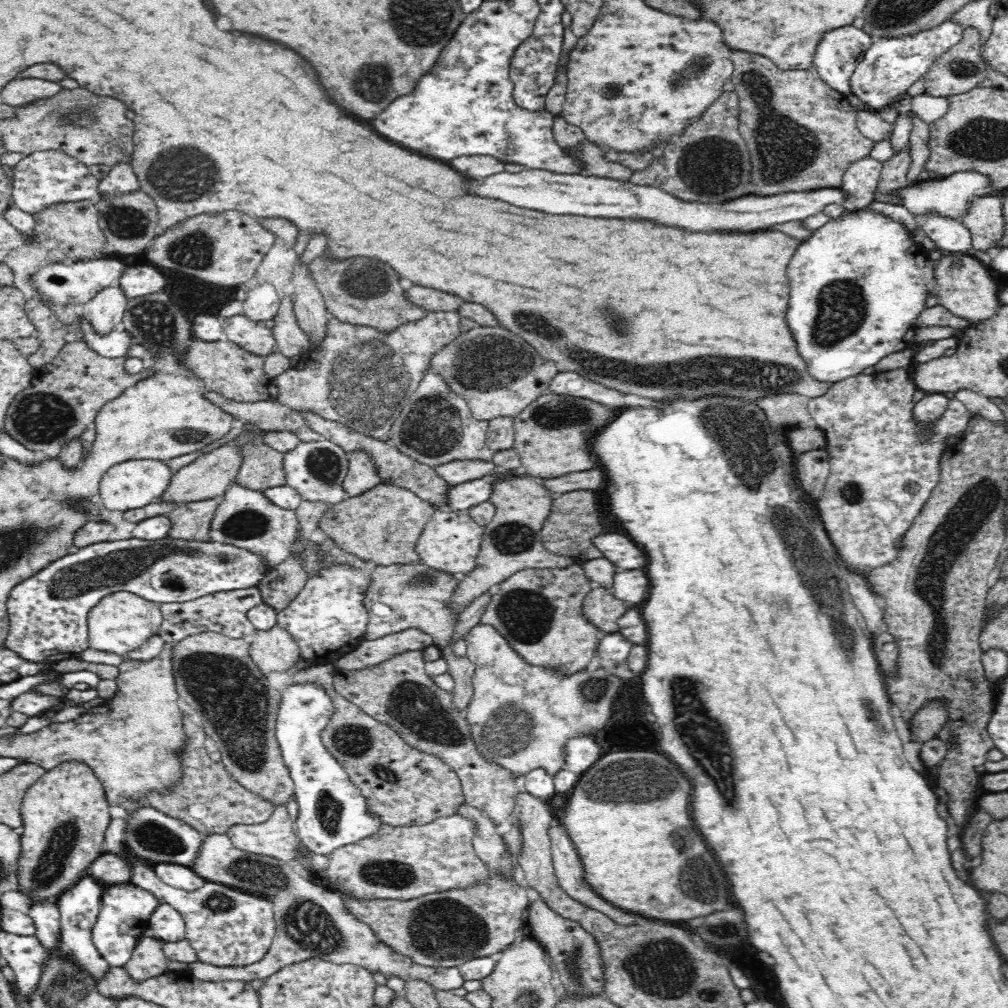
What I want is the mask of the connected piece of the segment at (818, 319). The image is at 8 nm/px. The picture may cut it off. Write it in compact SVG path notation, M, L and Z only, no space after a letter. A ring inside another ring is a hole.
M858 212L824 224L796 249L788 264L792 290L786 320L812 378L835 383L859 375L892 352L912 349L918 328L916 318L937 300L935 268L940 262L931 260L922 245L916 244L911 237L902 224L886 216Z

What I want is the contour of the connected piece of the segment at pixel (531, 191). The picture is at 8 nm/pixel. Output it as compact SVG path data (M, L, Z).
M528 169L521 172L496 172L490 178L478 180L470 188L470 194L478 194L482 198L498 198L510 202L514 206L530 210L542 210L548 214L576 214L578 217L592 218L642 218L668 226L680 226L692 232L755 232L766 231L773 225L784 225L788 222L803 222L822 214L830 204L844 204L850 195L841 189L820 189L816 191L779 193L773 196L748 194L724 204L699 204L683 202L658 187L638 186L629 180L618 181L610 178L588 176L582 173L560 174L550 170Z

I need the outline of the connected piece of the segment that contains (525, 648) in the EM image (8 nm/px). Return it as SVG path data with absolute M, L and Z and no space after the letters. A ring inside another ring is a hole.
M576 563L566 568L526 568L498 584L480 622L496 628L526 662L553 666L558 673L578 673L592 660L601 638L599 628L583 613L583 602L593 586Z

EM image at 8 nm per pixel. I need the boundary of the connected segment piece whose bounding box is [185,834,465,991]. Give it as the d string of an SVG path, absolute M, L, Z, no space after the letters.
M228 835L204 836L191 869L210 882L268 899L273 904L276 926L272 946L262 960L248 966L214 966L198 961L189 963L185 968L197 979L206 982L246 981L251 984L254 980L265 981L285 966L318 958L337 965L362 966L372 974L380 972L385 978L395 976L405 982L424 981L434 990L451 991L462 987L465 982L459 967L422 966L410 957L398 954L382 942L368 924L358 920L346 909L341 892L302 878L287 862L236 848Z

